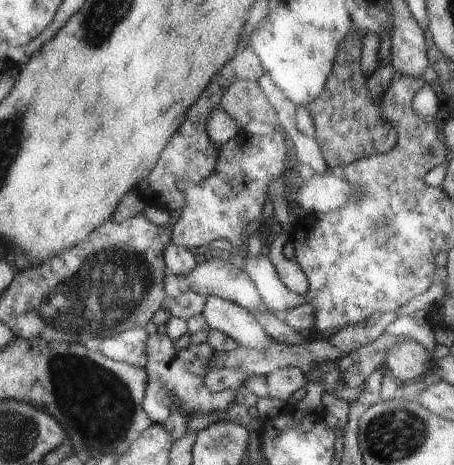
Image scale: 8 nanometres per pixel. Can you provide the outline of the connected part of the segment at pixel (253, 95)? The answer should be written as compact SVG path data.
M237 78L228 84L223 89L219 108L240 126L250 121L276 123L274 110L252 80Z

